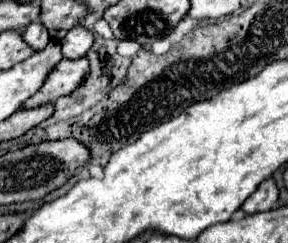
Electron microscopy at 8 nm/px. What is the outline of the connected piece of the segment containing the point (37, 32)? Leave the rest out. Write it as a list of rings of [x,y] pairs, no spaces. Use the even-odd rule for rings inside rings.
[[[41,22],[29,24],[29,28],[25,28],[25,32],[21,34],[25,36],[25,42],[33,48],[33,50],[43,50],[45,44],[49,42],[49,32],[45,30],[45,26]]]

